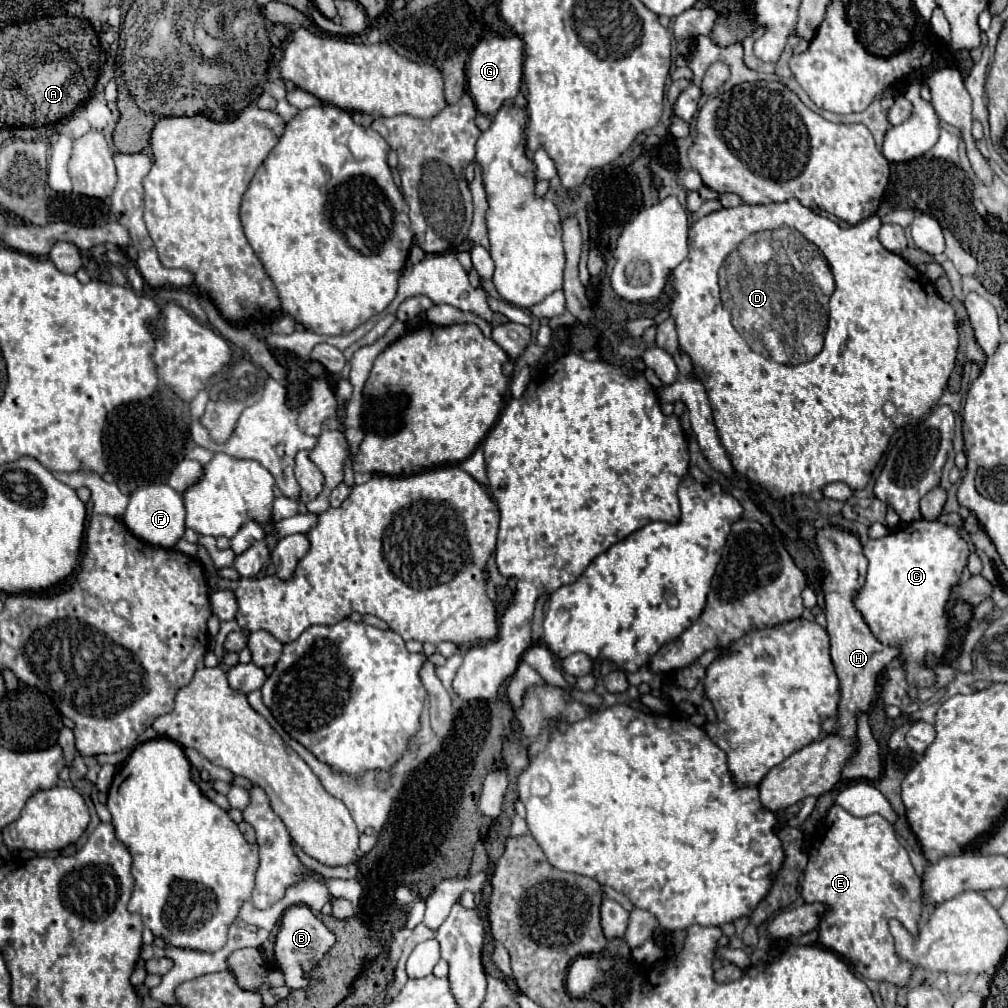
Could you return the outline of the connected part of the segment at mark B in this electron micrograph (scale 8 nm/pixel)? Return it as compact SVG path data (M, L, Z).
M293 906L285 912L281 928L277 932L277 942L275 942L275 964L289 988L303 988L303 968L315 960L315 956L323 956L327 948L335 942L335 936L327 932L327 926L313 916L313 912L307 906Z

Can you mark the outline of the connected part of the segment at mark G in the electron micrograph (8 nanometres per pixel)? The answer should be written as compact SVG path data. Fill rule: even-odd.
M493 36L481 40L475 50L471 52L469 64L467 64L467 84L469 94L475 100L475 106L481 114L493 116L505 100L511 100L517 96L521 88L521 68L523 68L523 42L519 36Z

